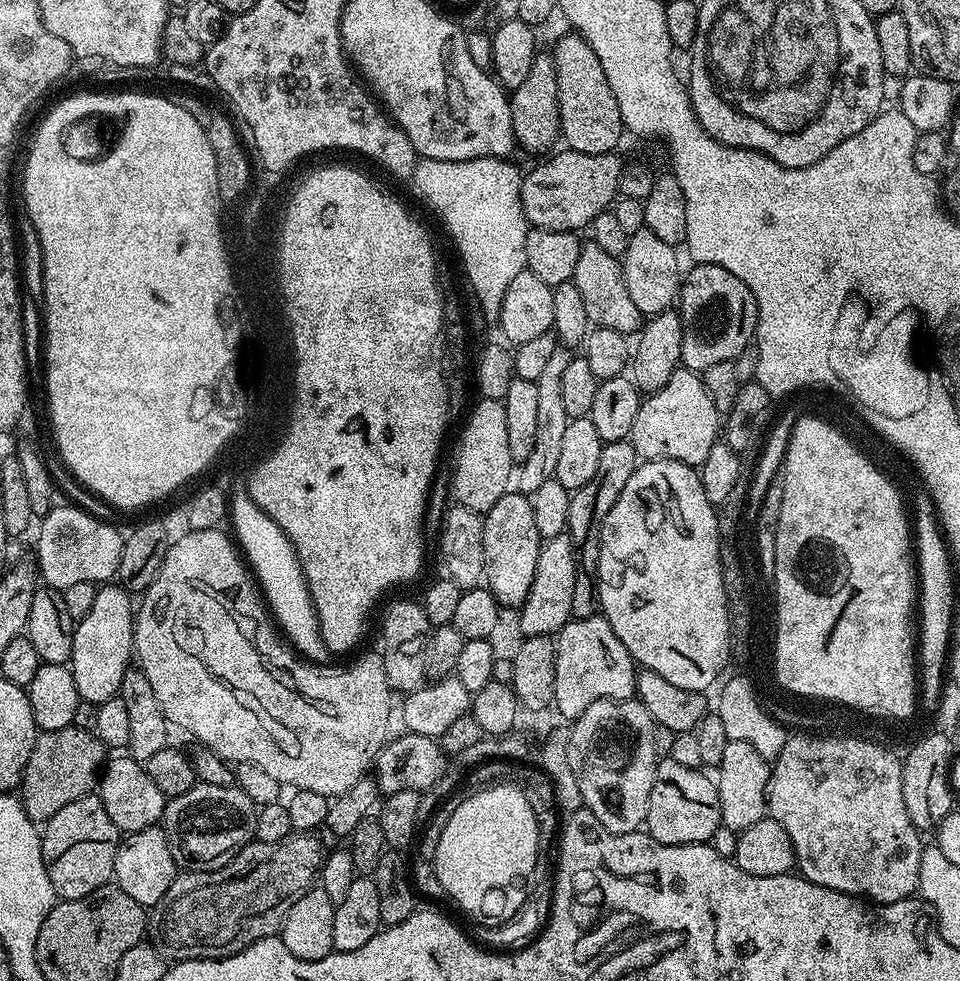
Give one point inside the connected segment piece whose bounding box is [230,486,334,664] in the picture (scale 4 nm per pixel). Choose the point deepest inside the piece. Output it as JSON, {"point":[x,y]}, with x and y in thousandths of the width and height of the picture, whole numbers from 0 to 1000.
{"point":[282,569]}

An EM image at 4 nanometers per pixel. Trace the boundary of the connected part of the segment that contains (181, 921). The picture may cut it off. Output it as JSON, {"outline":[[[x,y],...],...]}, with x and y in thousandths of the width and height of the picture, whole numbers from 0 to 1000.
{"outline":[[[305,850],[294,854],[294,858],[267,856],[227,887],[189,888],[177,907],[153,931],[152,954],[158,965],[175,981],[230,979],[273,956],[289,953],[302,924],[330,896],[335,867],[329,854],[325,850]]]}

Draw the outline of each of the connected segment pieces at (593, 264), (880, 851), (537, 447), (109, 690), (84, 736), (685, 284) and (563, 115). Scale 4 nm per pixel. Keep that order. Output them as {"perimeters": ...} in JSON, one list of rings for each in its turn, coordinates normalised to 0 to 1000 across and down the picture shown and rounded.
{"perimeters":[[[[616,247],[605,248],[602,271],[598,271],[594,287],[601,293],[613,325],[620,333],[644,336],[651,340],[661,339],[668,333],[669,320],[657,306],[656,296],[652,296],[650,270],[643,262],[631,259],[627,251]]],[[[826,754],[817,764],[811,782],[803,782],[800,789],[800,826],[799,831],[823,850],[825,867],[829,871],[829,885],[839,897],[848,899],[852,903],[860,903],[865,907],[880,909],[886,913],[903,915],[908,922],[930,922],[936,917],[944,917],[955,912],[958,903],[958,880],[964,861],[958,860],[959,849],[948,838],[948,830],[944,830],[944,817],[938,814],[938,792],[933,775],[920,767],[917,762],[906,758],[892,757],[890,754]]],[[[580,353],[572,371],[566,377],[565,385],[557,388],[560,393],[560,446],[556,446],[556,459],[552,459],[547,469],[541,470],[540,480],[535,485],[536,501],[551,508],[556,504],[556,499],[560,499],[560,495],[566,495],[570,489],[576,488],[581,479],[583,452],[593,430],[590,413],[585,411],[585,381],[589,380],[590,373],[594,373],[596,366],[597,360],[592,355]]],[[[113,593],[101,598],[98,618],[90,630],[79,633],[73,680],[84,714],[101,720],[125,708],[127,691],[140,673],[140,612],[128,598]]],[[[78,740],[42,746],[35,756],[35,765],[31,765],[31,777],[27,777],[25,793],[19,804],[29,833],[39,838],[49,838],[65,826],[65,822],[77,818],[77,813],[93,810],[101,802],[109,778],[110,764],[99,746]]],[[[725,269],[716,274],[706,299],[706,317],[713,336],[708,369],[721,379],[732,380],[748,369],[760,369],[784,350],[788,340],[788,305],[779,290],[752,271]]],[[[603,35],[588,37],[573,53],[581,84],[583,138],[595,154],[606,157],[631,157],[645,152],[646,142],[652,139],[652,127],[644,104],[638,99],[631,71],[623,63],[623,55]]]]}

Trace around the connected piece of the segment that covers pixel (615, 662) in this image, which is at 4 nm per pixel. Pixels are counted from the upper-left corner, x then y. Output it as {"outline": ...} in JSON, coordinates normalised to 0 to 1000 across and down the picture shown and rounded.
{"outline":[[[622,626],[609,632],[595,631],[583,641],[578,649],[579,657],[579,690],[577,691],[577,715],[578,725],[583,725],[585,729],[596,736],[600,731],[606,729],[616,717],[623,716],[624,713],[635,714],[656,714],[659,713],[663,704],[663,687],[665,678],[658,672],[657,667],[648,659],[644,646],[635,638],[635,634],[630,632],[628,627]]]}

